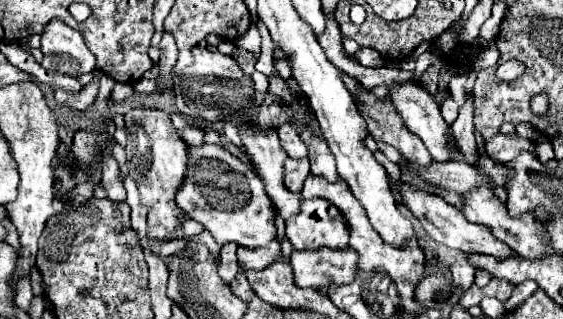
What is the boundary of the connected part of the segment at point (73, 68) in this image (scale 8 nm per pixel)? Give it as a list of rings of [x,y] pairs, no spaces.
[[[51,20],[41,34],[41,66],[67,76],[81,76],[95,68],[95,56],[85,48],[81,32],[61,20]]]

